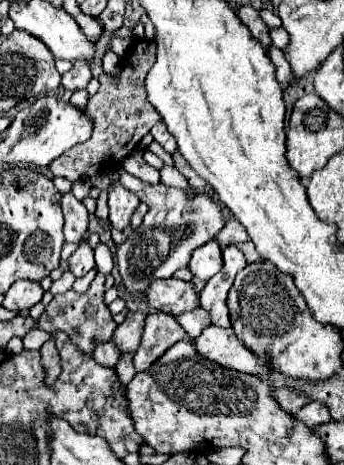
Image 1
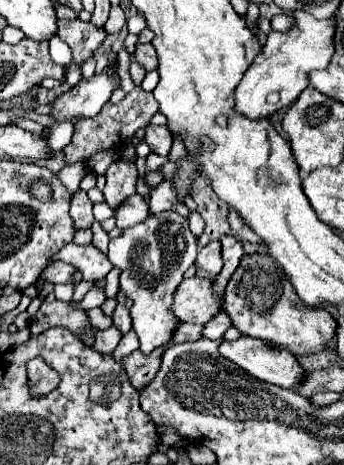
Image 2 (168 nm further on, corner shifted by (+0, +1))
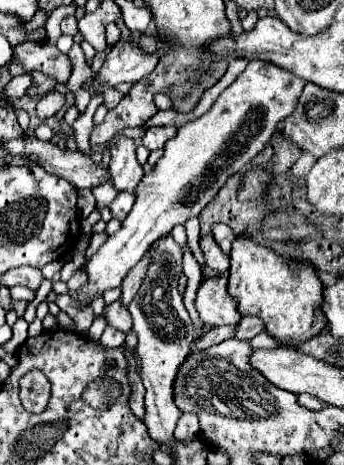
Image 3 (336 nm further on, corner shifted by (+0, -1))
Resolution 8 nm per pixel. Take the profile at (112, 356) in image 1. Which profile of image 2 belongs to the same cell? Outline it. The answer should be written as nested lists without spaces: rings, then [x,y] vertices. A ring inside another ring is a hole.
[[[108,328],[108,330],[102,330],[100,334],[96,334],[96,340],[94,340],[94,348],[100,352],[100,354],[112,354],[114,348],[118,346],[122,334],[116,332],[116,328]]]

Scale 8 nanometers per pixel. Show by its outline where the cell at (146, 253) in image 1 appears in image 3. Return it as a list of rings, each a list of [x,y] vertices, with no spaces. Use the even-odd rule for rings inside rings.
[[[164,236],[152,246],[152,268],[144,278],[136,298],[130,302],[128,310],[132,314],[134,332],[138,336],[138,356],[142,358],[142,382],[146,386],[146,418],[150,436],[156,442],[172,444],[174,428],[180,418],[180,408],[174,404],[174,378],[190,354],[192,344],[192,322],[178,294],[176,282],[182,274],[182,250],[172,240]]]

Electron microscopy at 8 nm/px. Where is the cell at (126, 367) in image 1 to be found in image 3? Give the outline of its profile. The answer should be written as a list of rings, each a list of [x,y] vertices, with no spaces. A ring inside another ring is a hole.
[[[114,300],[114,302],[106,304],[106,308],[104,308],[104,318],[106,318],[108,326],[112,326],[112,328],[116,328],[116,330],[124,330],[124,332],[130,332],[130,330],[132,330],[130,312],[122,306],[120,300]]]

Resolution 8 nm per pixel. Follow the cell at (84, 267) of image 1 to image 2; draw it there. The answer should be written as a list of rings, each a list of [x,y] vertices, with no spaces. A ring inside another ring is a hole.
[[[52,262],[50,266],[46,266],[46,270],[44,270],[44,278],[46,280],[50,280],[50,282],[54,282],[54,284],[58,284],[58,282],[64,282],[64,284],[72,284],[72,280],[74,280],[74,274],[78,272],[78,268],[76,266],[72,266],[72,264],[68,264],[68,262]]]

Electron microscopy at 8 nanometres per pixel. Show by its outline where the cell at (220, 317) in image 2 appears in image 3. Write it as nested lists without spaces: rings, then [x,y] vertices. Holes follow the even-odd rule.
[[[244,316],[238,324],[238,330],[236,330],[236,338],[240,340],[252,340],[256,334],[264,332],[264,322],[256,316]]]

